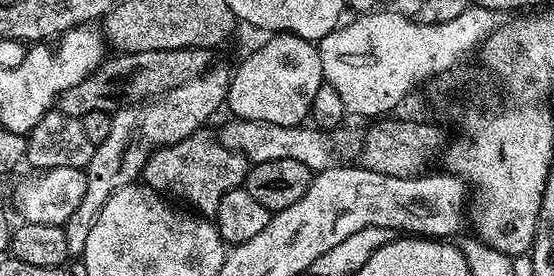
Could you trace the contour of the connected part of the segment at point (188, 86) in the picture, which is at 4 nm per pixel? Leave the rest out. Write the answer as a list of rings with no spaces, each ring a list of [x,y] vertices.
[[[213,66],[201,79],[183,82],[183,86],[175,86],[175,90],[156,97],[152,102],[131,104],[112,113],[111,134],[94,147],[91,162],[84,169],[85,197],[63,226],[70,257],[80,257],[84,253],[87,234],[107,198],[111,198],[115,190],[134,183],[142,175],[146,161],[157,149],[179,142],[208,125],[205,123],[226,103],[230,79],[230,69]]]

